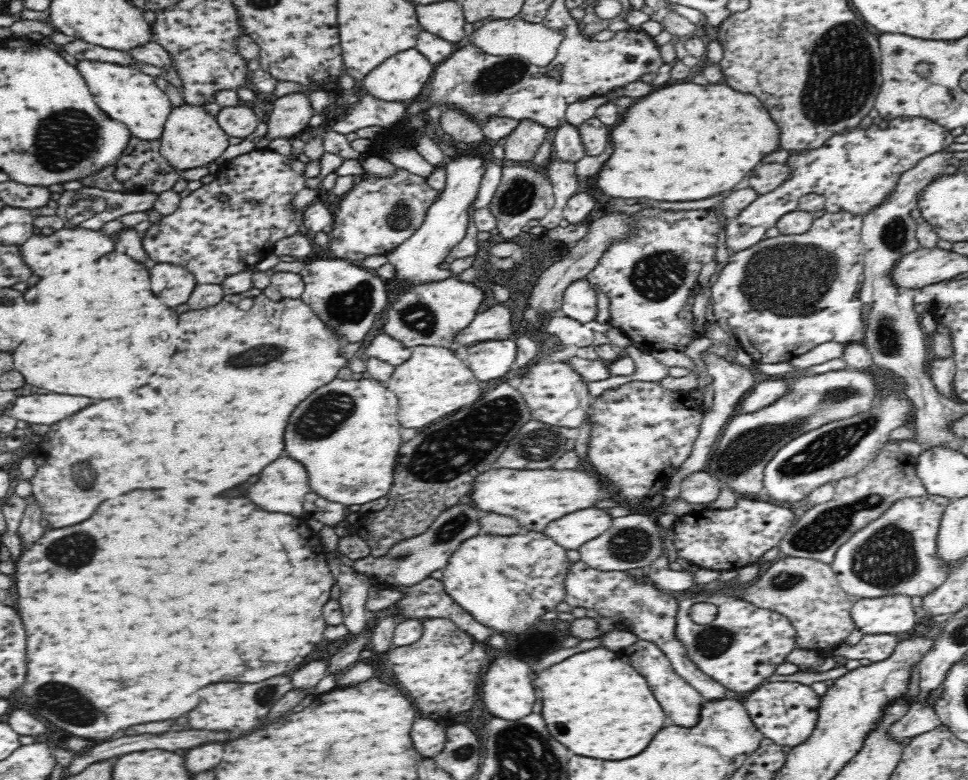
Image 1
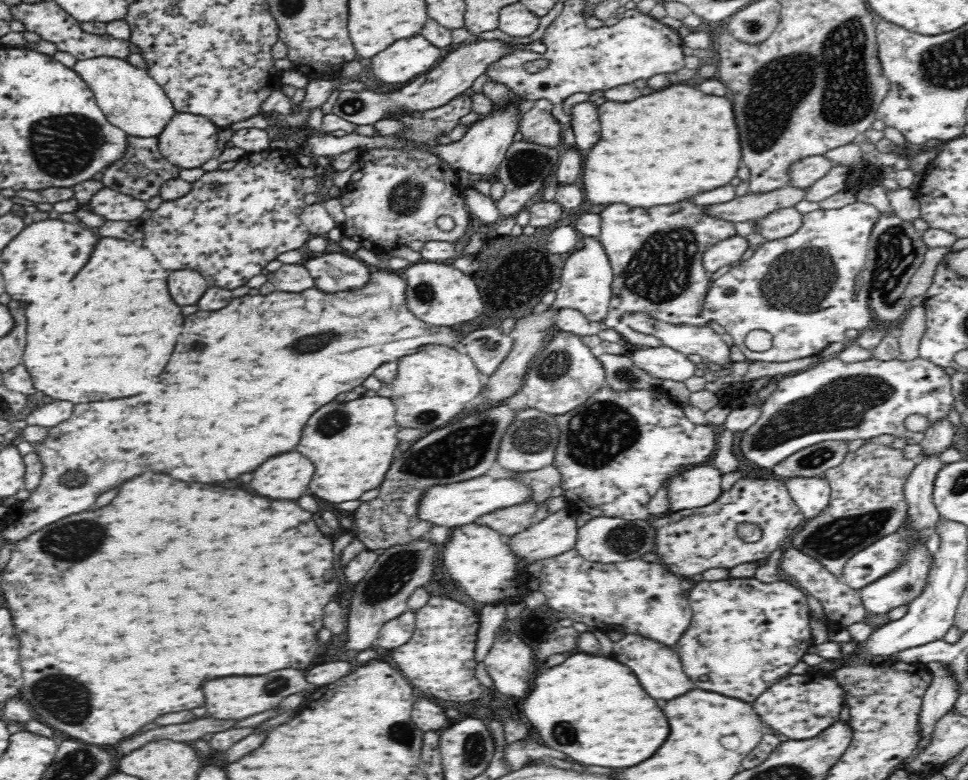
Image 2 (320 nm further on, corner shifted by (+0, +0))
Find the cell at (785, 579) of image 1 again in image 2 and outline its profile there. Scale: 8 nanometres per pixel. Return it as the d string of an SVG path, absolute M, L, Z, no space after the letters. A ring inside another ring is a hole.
M787 545L782 558L779 560L780 568L794 580L796 586L808 596L818 599L827 614L827 626L829 629L845 628L854 622L862 622L869 614L862 604L859 590L851 589L842 578L832 574L821 562L804 554L801 550Z

